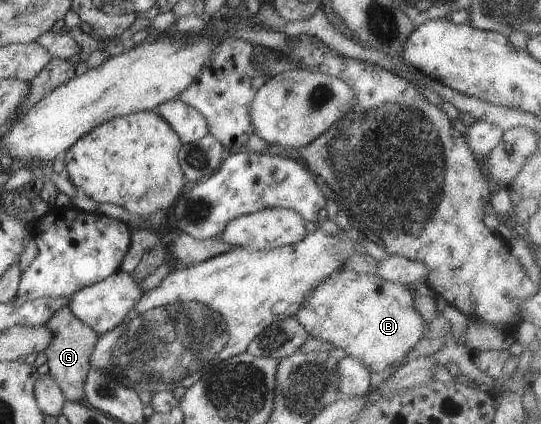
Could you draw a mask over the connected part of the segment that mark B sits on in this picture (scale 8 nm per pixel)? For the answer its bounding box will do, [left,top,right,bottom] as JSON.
[295,269,425,372]

